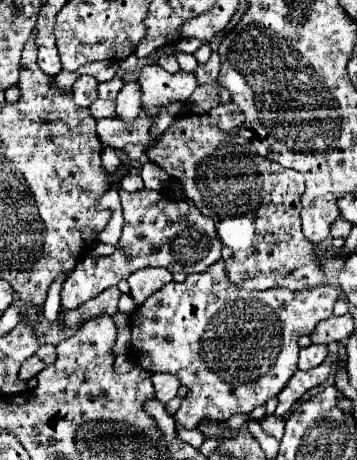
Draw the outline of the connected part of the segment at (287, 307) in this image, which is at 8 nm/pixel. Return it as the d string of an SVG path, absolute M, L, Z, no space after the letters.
M217 261L205 273L193 273L183 283L171 281L131 313L131 353L141 369L149 373L171 373L189 389L183 405L173 415L177 425L195 429L205 419L227 421L235 413L251 413L281 393L297 371L297 339L311 335L319 321L333 315L337 297L339 291L329 285L303 289L299 293L287 289L241 291L227 279L223 261Z

